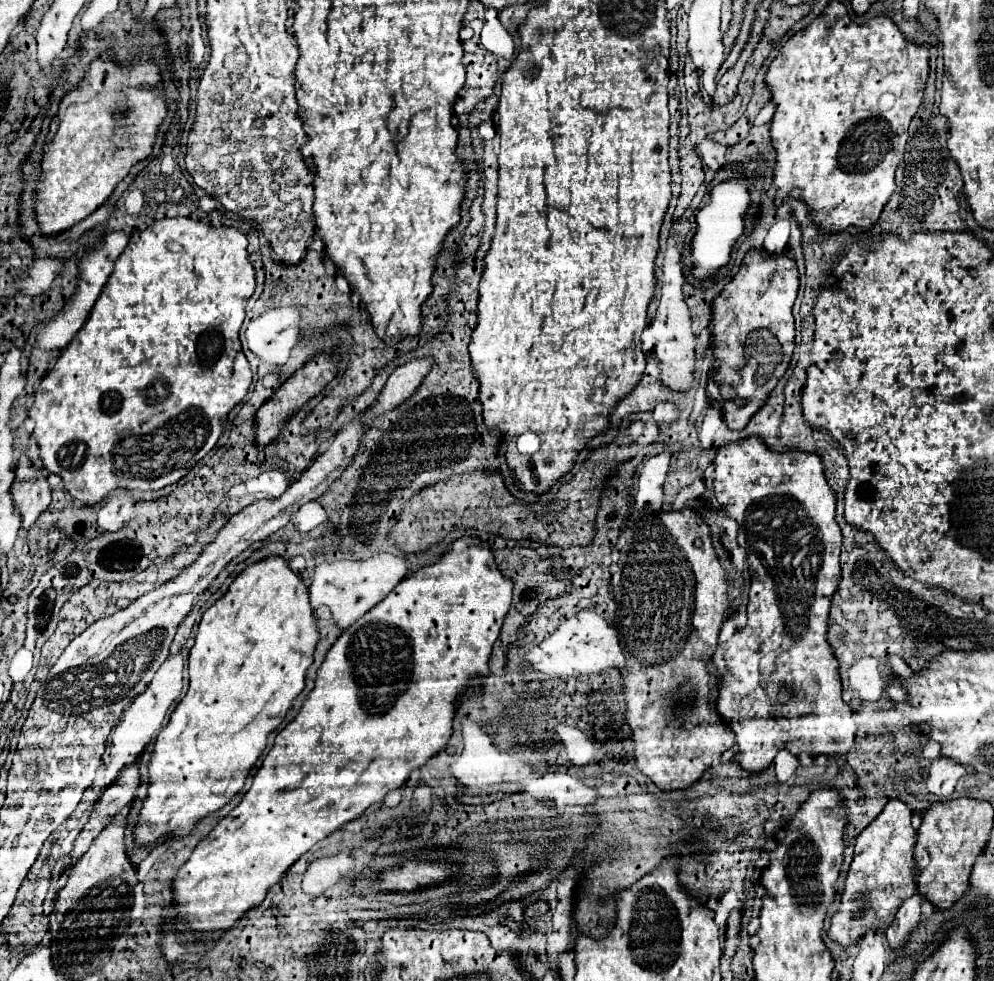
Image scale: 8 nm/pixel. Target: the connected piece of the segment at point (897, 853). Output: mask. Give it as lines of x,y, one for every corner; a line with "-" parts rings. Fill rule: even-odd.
891,800
883,808
883,812
855,838
855,854
841,894
841,906
831,916
831,926
827,930
827,936
833,942
847,948
855,944
859,938
863,938
867,932
885,932
885,928
891,926
891,920
895,918
895,908
899,908
903,900
907,900
917,892
913,848
915,848
915,830
911,826
911,810
901,800

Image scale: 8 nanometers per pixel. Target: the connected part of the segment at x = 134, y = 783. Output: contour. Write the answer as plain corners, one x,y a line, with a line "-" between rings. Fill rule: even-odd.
139,762
131,764
113,786
109,786
109,788
103,790
101,800
95,802
93,812
91,812
87,824
83,826
81,834
77,836
75,846
73,846
71,854
69,854
71,856
69,868
73,864
77,864
79,856
83,856
87,852
87,848
91,846
91,842
113,820
113,816
119,814
133,800
137,788
139,788

